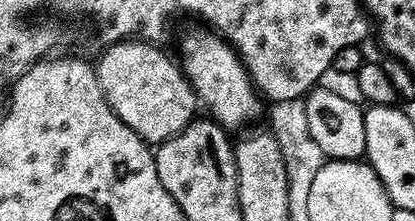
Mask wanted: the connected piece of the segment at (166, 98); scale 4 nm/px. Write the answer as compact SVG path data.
M132 39L118 47L108 48L103 62L98 62L97 72L99 82L103 88L105 99L112 111L124 121L141 140L158 147L165 141L171 141L178 133L184 133L191 122L196 120L195 105L197 106L197 94L191 82L188 81L186 72L178 64L175 65L162 53L155 49L154 44L144 43L138 39Z

